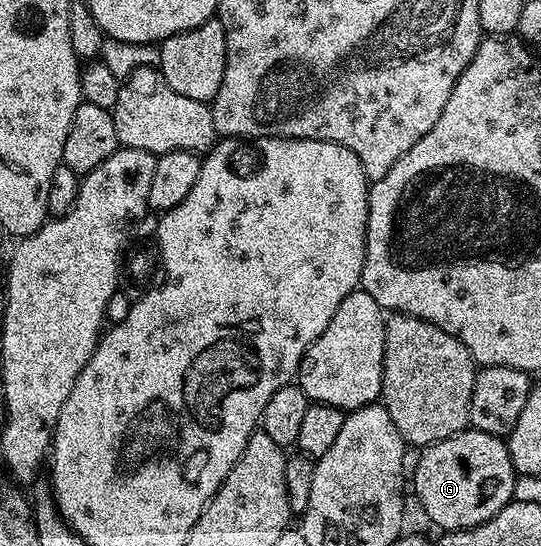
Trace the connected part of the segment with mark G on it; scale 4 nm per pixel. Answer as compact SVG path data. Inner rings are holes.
M467 427L448 439L425 446L419 453L422 454L419 455L418 466L414 469L414 493L418 496L427 519L432 524L439 525L439 530L471 529L492 519L492 515L496 515L503 507L511 504L516 474L503 438Z

